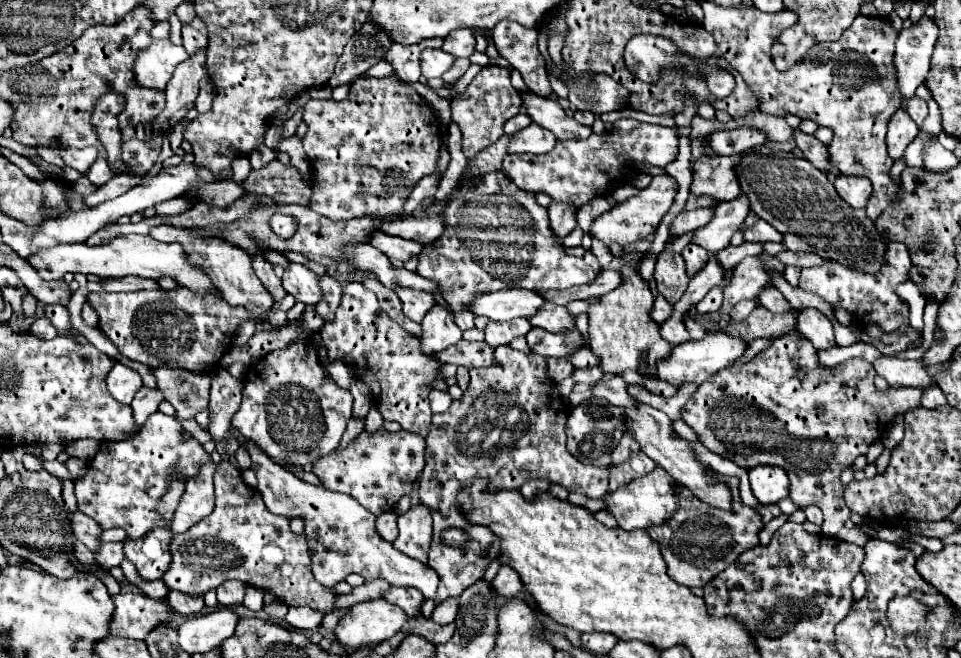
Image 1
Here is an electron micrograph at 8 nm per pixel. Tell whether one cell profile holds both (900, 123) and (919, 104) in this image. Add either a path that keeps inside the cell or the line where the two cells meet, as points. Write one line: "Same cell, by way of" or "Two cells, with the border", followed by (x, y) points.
Two cells, with the border (904, 107), (905, 110), (908, 112), (908, 115), (919, 126)

